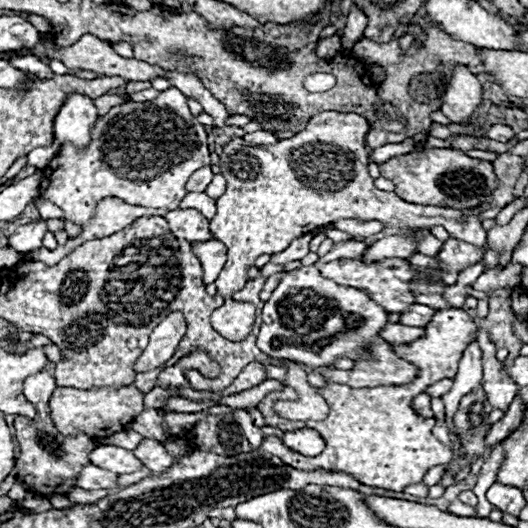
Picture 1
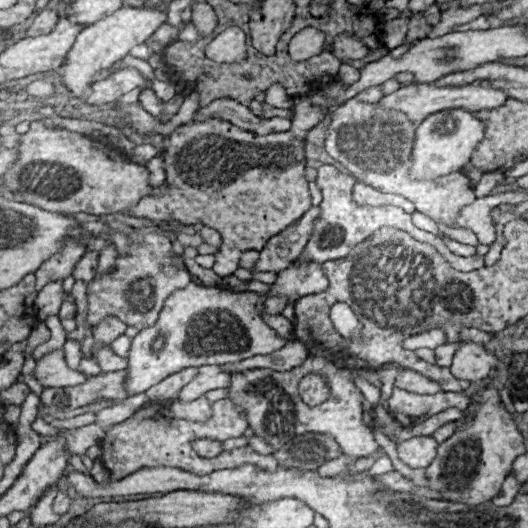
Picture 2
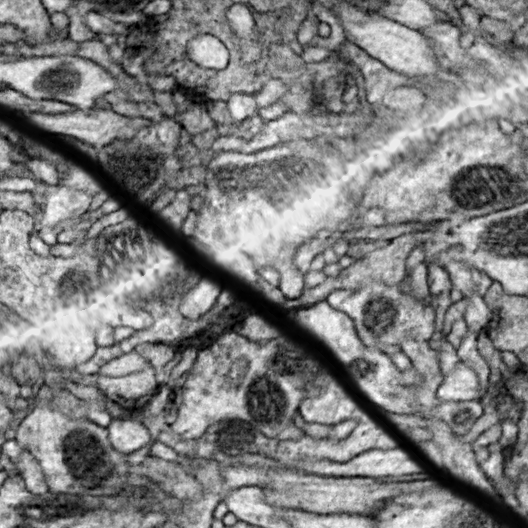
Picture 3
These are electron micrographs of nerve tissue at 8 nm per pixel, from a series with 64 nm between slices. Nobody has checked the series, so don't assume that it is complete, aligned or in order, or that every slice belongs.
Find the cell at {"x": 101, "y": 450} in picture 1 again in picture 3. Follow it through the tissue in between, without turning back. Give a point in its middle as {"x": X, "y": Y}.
{"x": 129, "y": 435}

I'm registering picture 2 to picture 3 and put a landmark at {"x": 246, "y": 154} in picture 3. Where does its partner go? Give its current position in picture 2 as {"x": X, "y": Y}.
{"x": 262, "y": 134}

